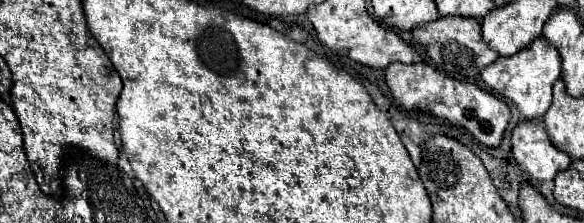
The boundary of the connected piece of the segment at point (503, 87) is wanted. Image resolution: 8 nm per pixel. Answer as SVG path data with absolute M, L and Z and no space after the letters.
M544 38L534 40L526 50L514 56L508 56L508 58L500 56L494 64L482 70L482 80L486 82L486 86L492 88L502 98L512 100L524 120L544 118L546 110L552 104L552 84L558 78L560 78L560 56Z

